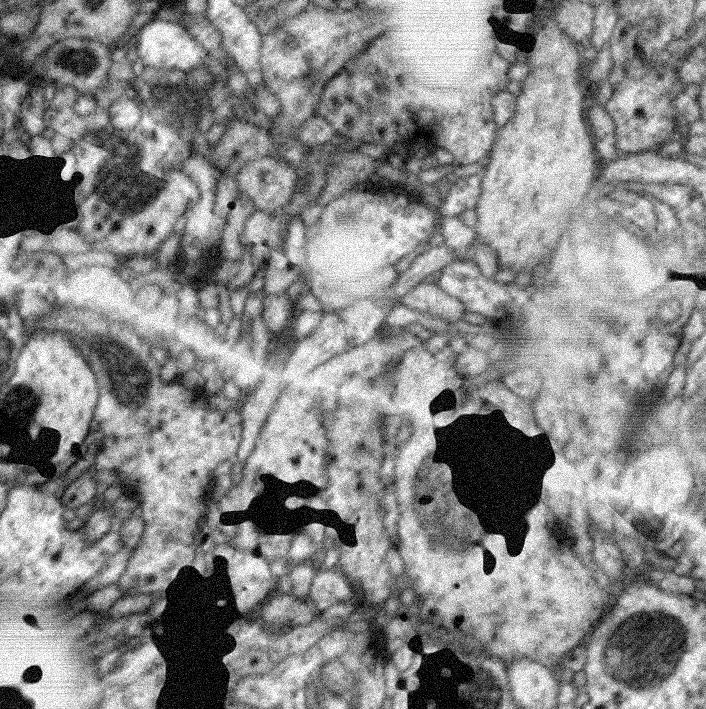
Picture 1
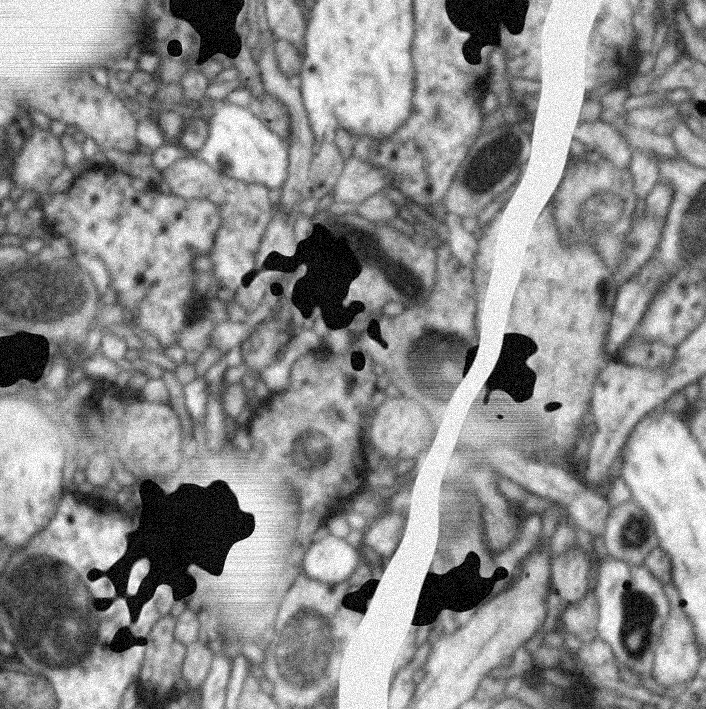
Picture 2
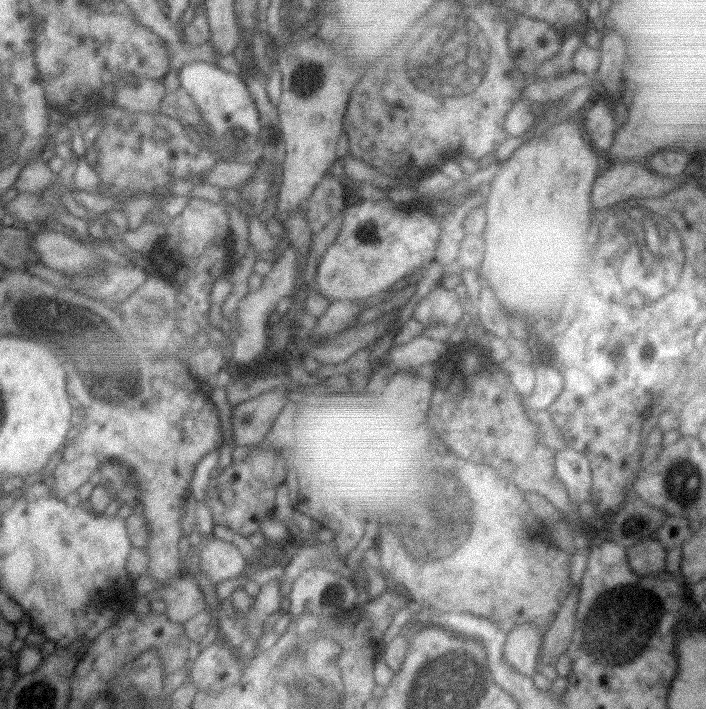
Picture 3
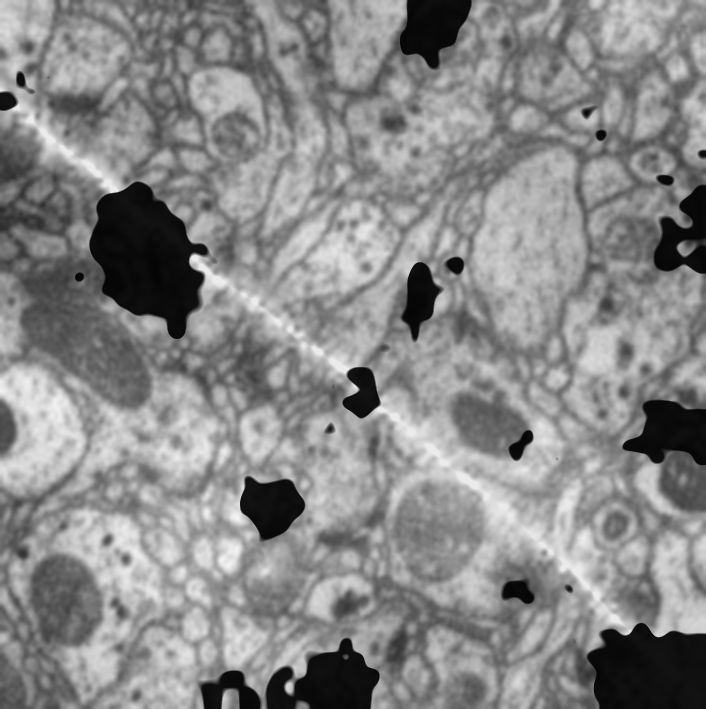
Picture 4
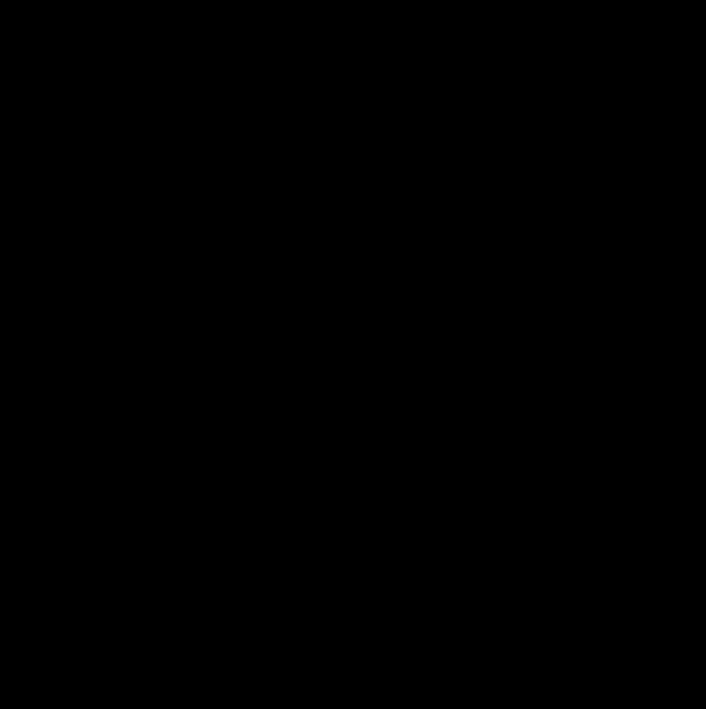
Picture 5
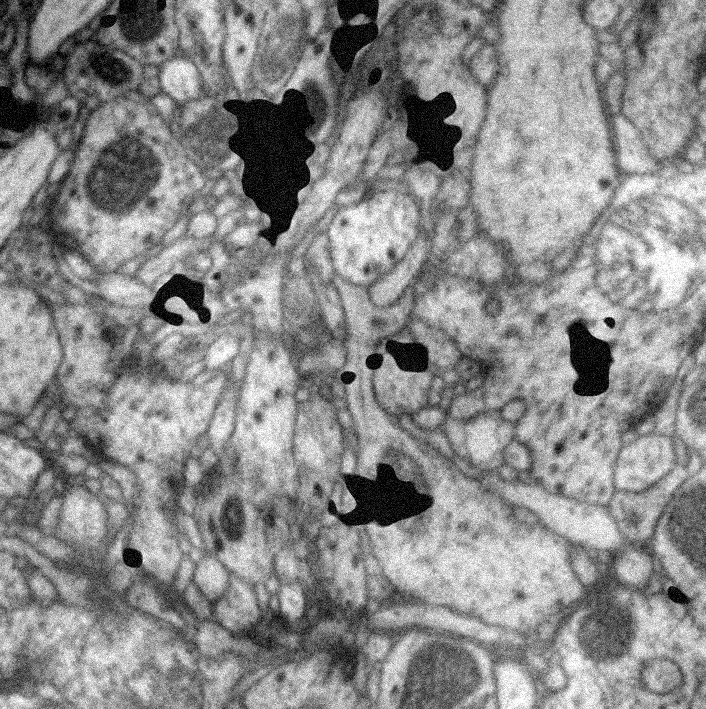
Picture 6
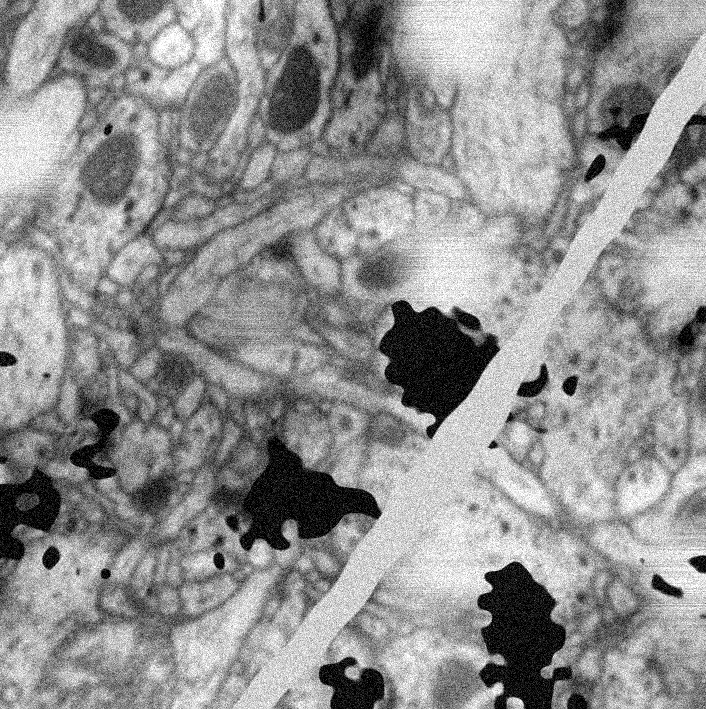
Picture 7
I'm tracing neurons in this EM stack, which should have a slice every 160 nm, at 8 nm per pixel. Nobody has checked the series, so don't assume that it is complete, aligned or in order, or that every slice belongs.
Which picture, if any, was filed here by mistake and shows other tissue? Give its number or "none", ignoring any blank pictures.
none

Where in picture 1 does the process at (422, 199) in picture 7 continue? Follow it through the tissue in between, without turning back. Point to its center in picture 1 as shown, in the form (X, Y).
(349, 328)

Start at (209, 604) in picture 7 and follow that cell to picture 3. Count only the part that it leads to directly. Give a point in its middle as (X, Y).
(221, 561)

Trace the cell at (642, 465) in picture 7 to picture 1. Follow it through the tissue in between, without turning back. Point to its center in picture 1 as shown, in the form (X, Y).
(661, 481)

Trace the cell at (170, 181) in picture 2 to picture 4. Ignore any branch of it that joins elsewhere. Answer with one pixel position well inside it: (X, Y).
(243, 189)

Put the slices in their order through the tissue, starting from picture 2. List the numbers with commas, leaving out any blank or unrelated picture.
2, 4, 3, 1, 6, 7

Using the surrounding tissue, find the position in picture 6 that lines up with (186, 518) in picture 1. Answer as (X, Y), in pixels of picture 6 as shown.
(168, 493)

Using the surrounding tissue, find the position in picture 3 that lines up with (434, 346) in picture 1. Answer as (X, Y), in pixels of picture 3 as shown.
(443, 367)

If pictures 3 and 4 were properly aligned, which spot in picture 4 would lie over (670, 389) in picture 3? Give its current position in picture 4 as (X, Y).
(662, 382)

